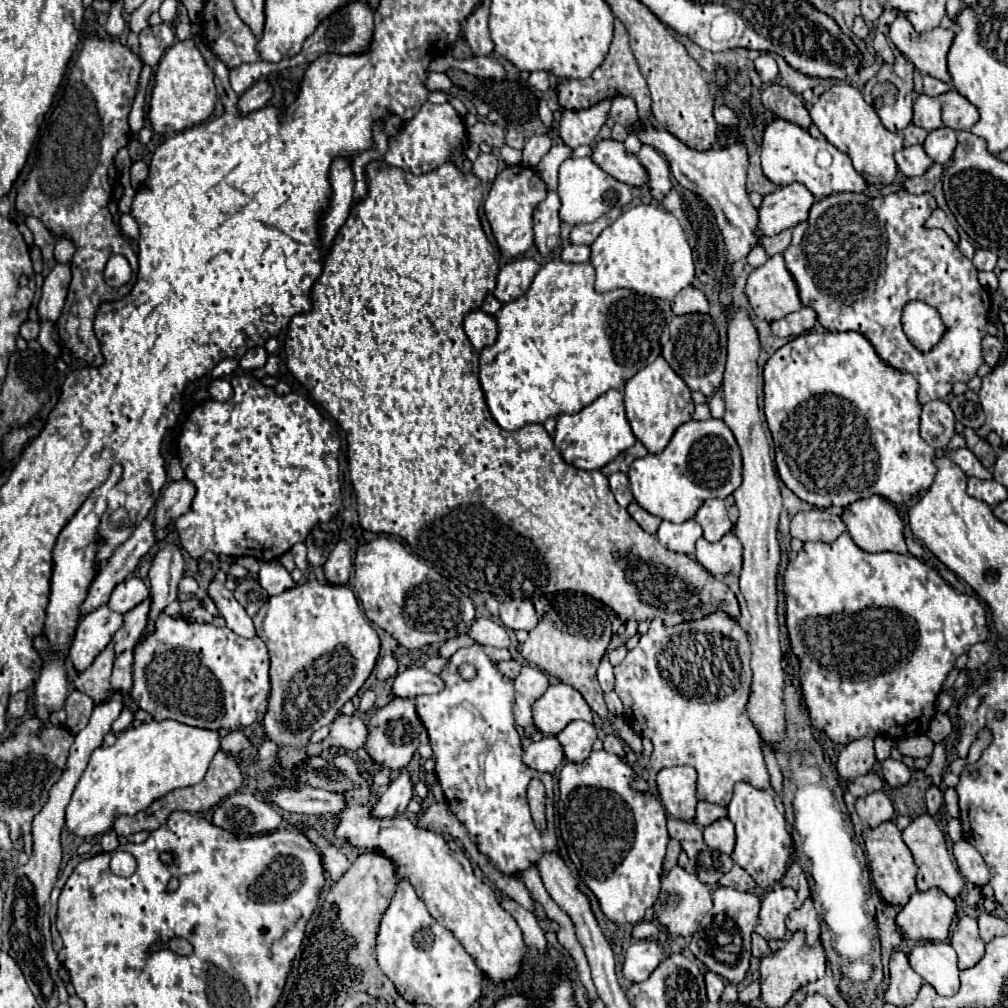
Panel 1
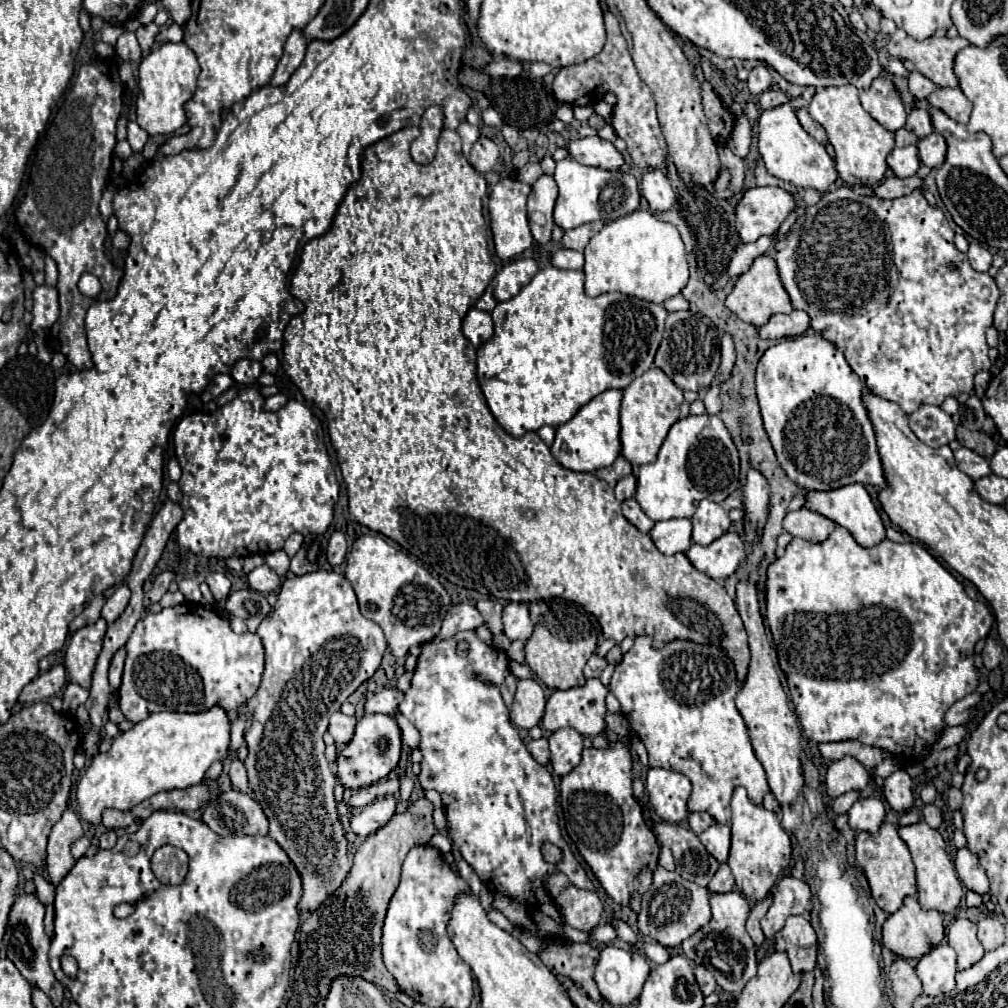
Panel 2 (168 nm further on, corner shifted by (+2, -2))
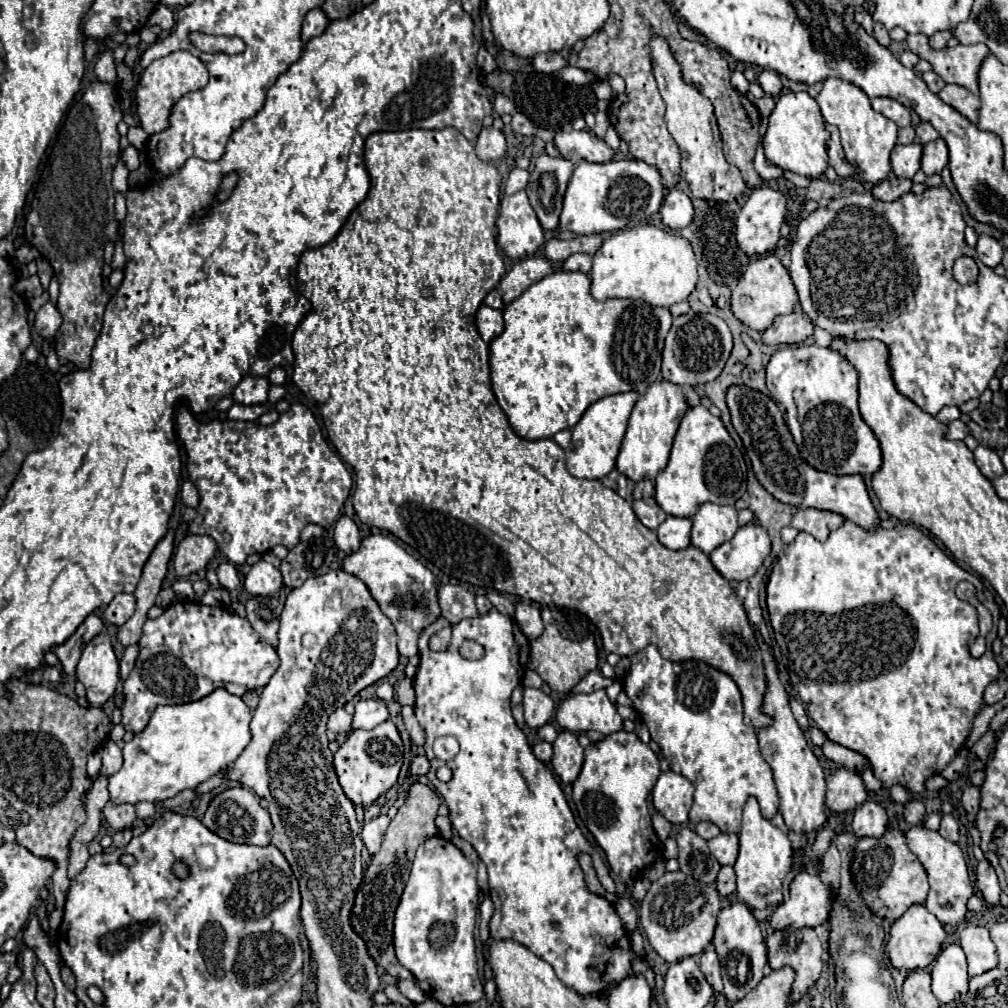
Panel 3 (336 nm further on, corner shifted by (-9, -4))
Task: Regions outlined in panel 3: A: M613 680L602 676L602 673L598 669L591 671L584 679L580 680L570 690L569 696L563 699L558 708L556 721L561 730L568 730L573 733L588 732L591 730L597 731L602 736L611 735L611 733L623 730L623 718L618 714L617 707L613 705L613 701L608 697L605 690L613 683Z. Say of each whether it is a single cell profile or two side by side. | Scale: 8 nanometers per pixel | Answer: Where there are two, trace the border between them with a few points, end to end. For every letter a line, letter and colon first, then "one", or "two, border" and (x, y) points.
A: two, border (604, 690), (599, 688), (590, 692), (580, 692), (569, 696)

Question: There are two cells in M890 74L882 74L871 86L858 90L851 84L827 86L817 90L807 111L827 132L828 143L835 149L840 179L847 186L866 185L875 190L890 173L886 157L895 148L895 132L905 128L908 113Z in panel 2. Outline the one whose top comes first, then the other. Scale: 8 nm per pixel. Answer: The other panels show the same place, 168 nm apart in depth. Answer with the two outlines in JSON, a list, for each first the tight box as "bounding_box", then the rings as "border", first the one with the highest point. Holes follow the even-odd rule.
[{"bounding_box":[860,74,908,133],"border":[[[882,74],[872,81],[867,89],[860,90],[860,103],[863,109],[870,113],[871,117],[891,133],[895,133],[901,128],[905,128],[908,113],[903,106],[903,101],[899,97],[899,91],[895,87],[895,79],[890,74]]]},{"bounding_box":[807,84,895,190],"border":[[[851,84],[827,86],[817,90],[807,111],[827,132],[828,143],[835,149],[835,161],[840,179],[847,186],[866,185],[875,190],[890,173],[886,157],[895,148],[895,134],[879,125],[860,103],[860,90]]]}]

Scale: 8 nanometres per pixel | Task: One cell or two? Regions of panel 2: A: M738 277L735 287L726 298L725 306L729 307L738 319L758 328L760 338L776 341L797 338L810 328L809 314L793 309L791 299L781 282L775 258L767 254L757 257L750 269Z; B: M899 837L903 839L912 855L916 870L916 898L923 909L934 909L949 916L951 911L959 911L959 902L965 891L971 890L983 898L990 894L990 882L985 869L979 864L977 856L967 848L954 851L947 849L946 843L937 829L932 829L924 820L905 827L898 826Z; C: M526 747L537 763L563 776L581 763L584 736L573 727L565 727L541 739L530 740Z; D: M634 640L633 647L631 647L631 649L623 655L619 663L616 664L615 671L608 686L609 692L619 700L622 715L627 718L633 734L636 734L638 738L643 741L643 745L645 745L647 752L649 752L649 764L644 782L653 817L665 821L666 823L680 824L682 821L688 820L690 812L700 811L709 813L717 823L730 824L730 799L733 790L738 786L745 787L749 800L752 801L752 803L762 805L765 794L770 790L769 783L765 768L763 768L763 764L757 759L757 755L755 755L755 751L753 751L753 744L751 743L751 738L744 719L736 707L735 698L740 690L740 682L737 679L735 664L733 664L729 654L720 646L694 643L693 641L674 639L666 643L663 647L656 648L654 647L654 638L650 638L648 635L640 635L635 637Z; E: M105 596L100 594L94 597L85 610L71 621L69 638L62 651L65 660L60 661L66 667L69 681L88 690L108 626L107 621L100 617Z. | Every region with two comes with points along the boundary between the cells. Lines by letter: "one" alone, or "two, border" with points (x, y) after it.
A: two, border (793, 310), (787, 313), (774, 314), (758, 328)
B: two, border (953, 858), (957, 876), (965, 890)
C: two, border (547, 735), (548, 748), (550, 750), (550, 766)
D: two, border (647, 768), (661, 767), (681, 772), (690, 781), (691, 791), (686, 802), (690, 811)
E: two, border (100, 617), (77, 628), (70, 634)

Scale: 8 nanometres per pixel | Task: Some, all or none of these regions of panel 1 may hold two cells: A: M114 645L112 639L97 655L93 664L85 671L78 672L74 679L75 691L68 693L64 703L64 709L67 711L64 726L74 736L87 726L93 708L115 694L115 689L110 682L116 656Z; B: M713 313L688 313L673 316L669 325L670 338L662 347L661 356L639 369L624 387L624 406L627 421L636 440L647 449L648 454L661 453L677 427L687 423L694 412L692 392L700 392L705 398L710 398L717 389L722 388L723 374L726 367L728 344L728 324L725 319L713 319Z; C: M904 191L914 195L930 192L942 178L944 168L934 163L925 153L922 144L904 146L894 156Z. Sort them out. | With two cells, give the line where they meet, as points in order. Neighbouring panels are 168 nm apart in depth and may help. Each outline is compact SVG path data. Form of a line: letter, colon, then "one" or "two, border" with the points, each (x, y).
A: two, border (75, 691), (85, 693), (95, 705)
B: two, border (662, 355), (668, 366), (692, 391)
C: two, border (934, 163), (921, 174), (903, 178)

